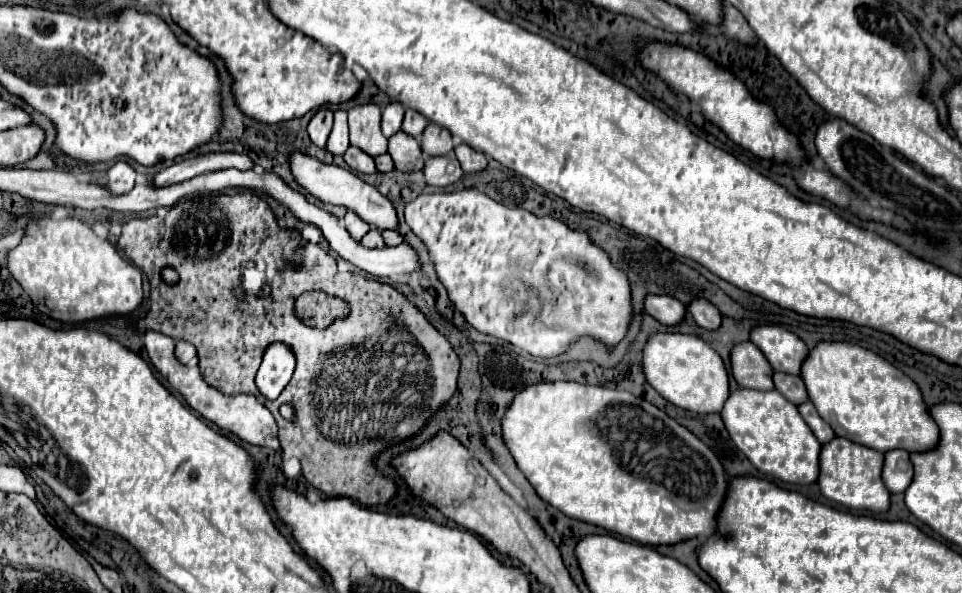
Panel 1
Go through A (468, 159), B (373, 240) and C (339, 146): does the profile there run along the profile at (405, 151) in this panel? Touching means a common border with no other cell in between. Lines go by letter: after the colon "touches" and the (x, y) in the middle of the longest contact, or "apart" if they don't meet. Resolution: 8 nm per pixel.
A: apart
B: apart
C: apart

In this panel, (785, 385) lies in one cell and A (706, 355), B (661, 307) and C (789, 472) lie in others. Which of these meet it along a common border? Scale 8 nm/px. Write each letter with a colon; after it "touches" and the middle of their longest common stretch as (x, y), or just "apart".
A: apart
B: apart
C: touches (784, 396)

